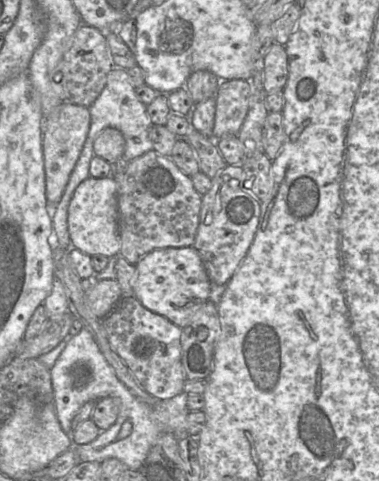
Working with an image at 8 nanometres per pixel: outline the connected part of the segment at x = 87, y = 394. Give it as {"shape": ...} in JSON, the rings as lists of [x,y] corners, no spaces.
{"shape":[[[84,326],[75,336],[67,336],[55,348],[39,356],[38,359],[50,369],[56,415],[62,429],[72,440],[72,444],[74,435],[72,421],[86,402],[98,401],[106,397],[120,399],[117,419],[120,419],[123,407],[131,403],[132,393],[117,378],[88,327]]]}

